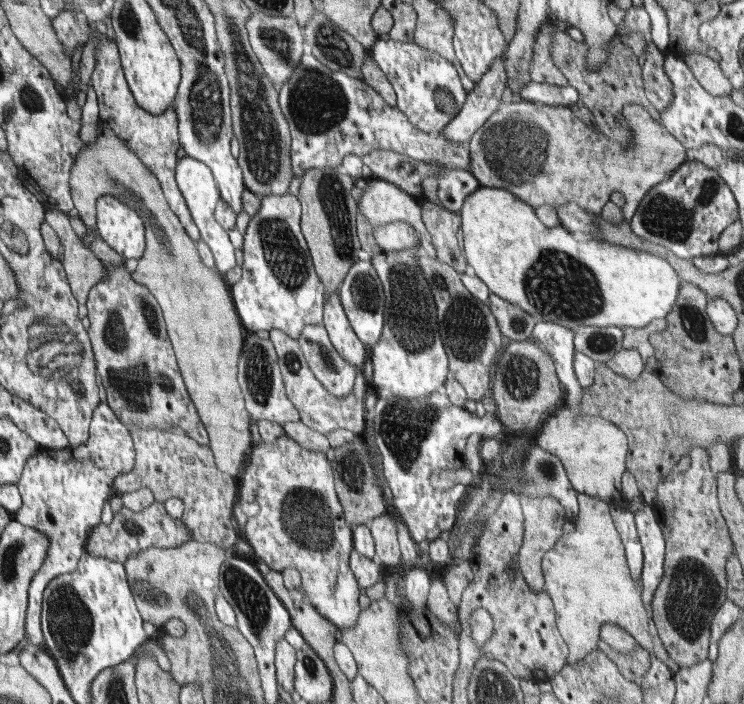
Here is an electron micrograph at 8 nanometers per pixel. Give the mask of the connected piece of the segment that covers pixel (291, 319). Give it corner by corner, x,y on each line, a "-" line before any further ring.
296,194
263,195
258,212
251,217
243,236
242,278
233,284
234,302
242,323
251,333
280,330
298,339
309,325
324,322
324,283
316,272
303,232
300,232
300,200

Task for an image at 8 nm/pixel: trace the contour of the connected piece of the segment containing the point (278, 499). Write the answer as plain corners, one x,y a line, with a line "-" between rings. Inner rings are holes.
287,434
279,436
272,443
260,443
250,453
250,464
239,478
241,479
240,502
256,502
260,512
248,517
243,536
258,558
269,563
274,570
295,568
301,574
301,589
322,616
333,622
338,628
352,629
360,618
358,596
360,588
350,562
353,545
354,526
345,518
345,513
336,491
336,476
332,463
326,453
314,452
302,448

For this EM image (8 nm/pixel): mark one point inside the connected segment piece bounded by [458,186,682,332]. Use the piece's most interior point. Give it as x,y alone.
607,284

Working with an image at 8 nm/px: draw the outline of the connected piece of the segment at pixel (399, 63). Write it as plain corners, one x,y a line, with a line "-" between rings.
394,39
378,41
371,46
369,54
383,70
386,78
393,86
397,94
396,107
408,116
409,122
414,127
417,127
418,130
425,131
428,134
441,134
442,130
454,120
453,118
457,116
460,109
464,106
466,90
464,90
461,83
458,71
449,59
444,58
441,54
418,46
414,41
401,43

